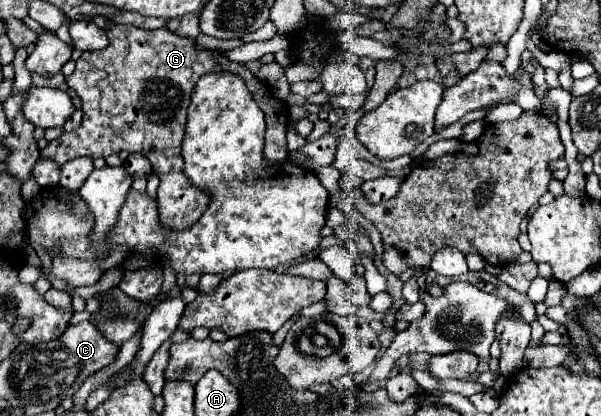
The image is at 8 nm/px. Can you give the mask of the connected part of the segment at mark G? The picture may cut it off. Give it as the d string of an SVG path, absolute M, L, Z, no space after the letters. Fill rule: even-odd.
M111 24L107 28L107 36L111 44L105 50L83 52L77 60L75 72L67 78L67 86L77 92L83 108L83 122L77 130L69 134L61 134L57 140L49 142L41 156L51 158L59 164L65 164L73 158L107 158L125 150L123 130L133 124L141 124L145 130L143 142L139 146L131 146L131 152L143 152L143 156L151 162L153 172L159 176L159 222L169 230L187 230L209 206L209 194L201 188L195 188L189 178L183 174L183 156L181 142L185 134L187 122L187 106L191 102L191 92L197 80L203 74L211 72L231 72L241 74L245 80L253 100L265 112L267 132L265 132L265 148L263 154L271 162L283 162L287 158L287 126L289 112L287 106L281 104L271 88L263 86L243 64L229 62L211 50L199 50L195 40L181 38L167 28L159 30L141 30L129 24Z

